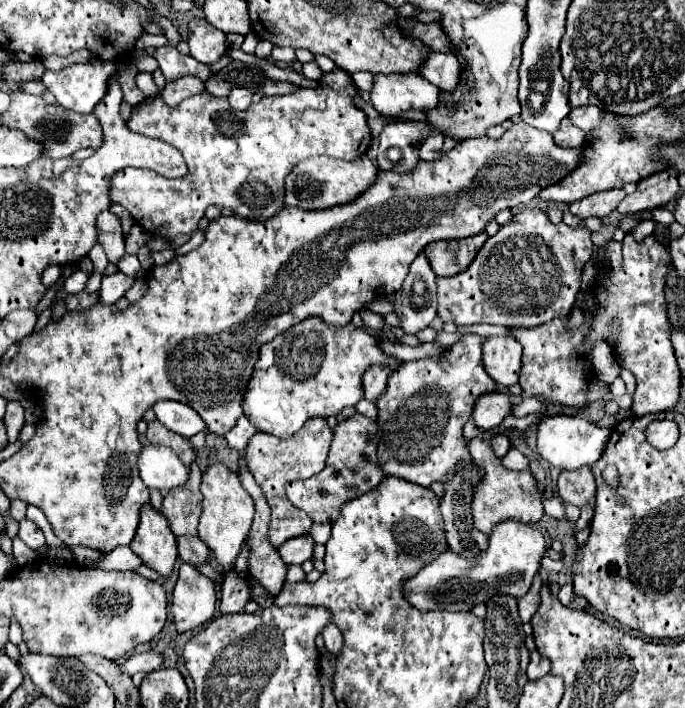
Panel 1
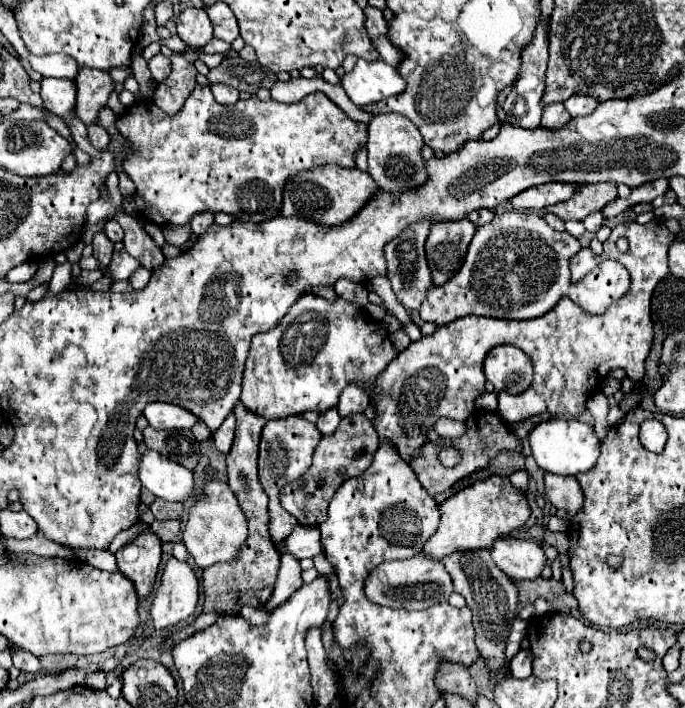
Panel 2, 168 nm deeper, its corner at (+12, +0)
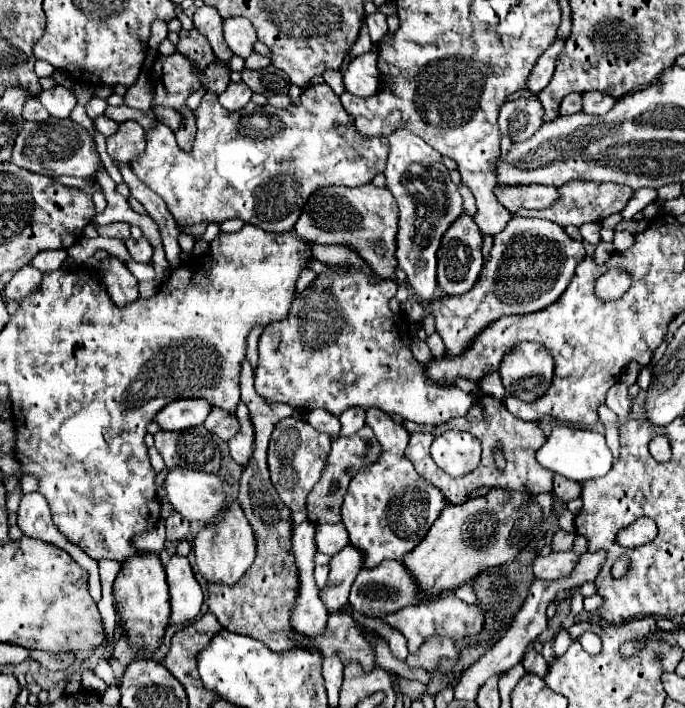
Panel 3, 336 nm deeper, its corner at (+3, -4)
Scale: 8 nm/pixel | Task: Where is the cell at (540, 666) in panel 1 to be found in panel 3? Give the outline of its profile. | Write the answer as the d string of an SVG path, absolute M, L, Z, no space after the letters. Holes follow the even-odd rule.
M533 647L527 649L527 653L525 653L525 657L523 657L521 663L523 663L523 667L525 667L527 673L533 673L537 677L545 677L545 673L547 673L547 661Z

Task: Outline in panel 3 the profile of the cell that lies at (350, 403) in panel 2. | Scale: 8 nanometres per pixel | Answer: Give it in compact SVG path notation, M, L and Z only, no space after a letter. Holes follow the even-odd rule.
M349 407L341 417L341 435L353 435L365 425L365 409Z

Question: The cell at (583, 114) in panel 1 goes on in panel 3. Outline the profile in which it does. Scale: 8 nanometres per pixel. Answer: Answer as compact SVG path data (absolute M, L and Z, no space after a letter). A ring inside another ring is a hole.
M599 91L583 93L583 111L589 115L603 115L613 107L615 99L609 95L603 95Z

